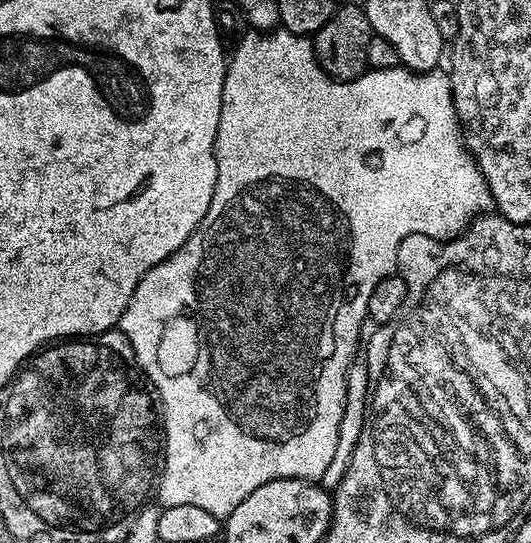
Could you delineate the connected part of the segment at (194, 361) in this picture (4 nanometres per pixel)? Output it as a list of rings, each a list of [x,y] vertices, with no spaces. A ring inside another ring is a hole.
[[[251,29],[246,33],[248,35],[240,37],[235,52],[230,52],[227,60],[221,121],[217,125],[217,137],[215,138],[217,185],[213,189],[213,201],[209,201],[209,213],[205,213],[201,225],[197,225],[197,229],[188,237],[185,245],[181,245],[181,249],[174,251],[168,259],[161,261],[156,267],[149,269],[149,273],[143,275],[125,309],[125,313],[119,318],[117,324],[118,330],[122,331],[123,336],[133,345],[133,353],[139,362],[139,370],[143,372],[149,380],[150,386],[157,392],[157,399],[161,404],[161,431],[165,436],[165,454],[161,460],[161,474],[157,479],[157,495],[159,491],[160,499],[158,502],[163,507],[197,505],[200,509],[205,509],[205,513],[213,513],[221,521],[226,520],[227,516],[233,513],[233,509],[237,509],[237,505],[241,505],[241,501],[245,501],[245,497],[249,497],[249,493],[253,493],[253,489],[261,489],[261,485],[265,485],[269,481],[277,481],[278,479],[322,480],[325,469],[329,466],[329,461],[333,461],[333,453],[337,453],[337,433],[341,429],[341,417],[347,404],[347,368],[351,365],[351,358],[357,353],[358,347],[355,346],[359,343],[359,330],[362,329],[363,323],[368,322],[369,296],[373,294],[373,288],[376,287],[377,281],[392,274],[393,268],[397,264],[397,249],[401,245],[401,241],[405,241],[405,237],[409,237],[413,233],[421,233],[425,237],[444,241],[454,239],[456,235],[462,235],[467,230],[472,219],[490,212],[493,207],[485,177],[479,171],[478,165],[471,158],[467,148],[463,146],[459,118],[455,115],[455,106],[453,105],[451,76],[446,70],[436,69],[416,73],[408,71],[406,67],[400,65],[393,69],[377,69],[376,71],[368,69],[356,79],[340,81],[323,72],[323,66],[319,64],[319,58],[315,56],[314,42],[308,36],[294,35],[282,29],[266,33]]]

